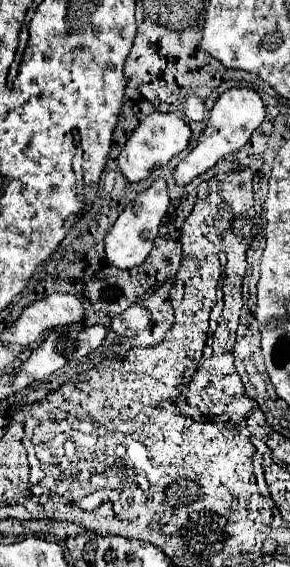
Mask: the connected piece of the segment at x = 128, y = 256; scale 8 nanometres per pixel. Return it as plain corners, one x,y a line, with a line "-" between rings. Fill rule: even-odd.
159,178
147,190
139,192
137,198
123,208
123,212
119,214
119,218
115,220
115,224
109,228
109,232
105,236
105,254
107,254
107,260
111,266
129,270
129,268
143,264
149,250
153,248
153,240
157,236
159,222
161,222
167,206
169,206
167,186
165,186
165,180

